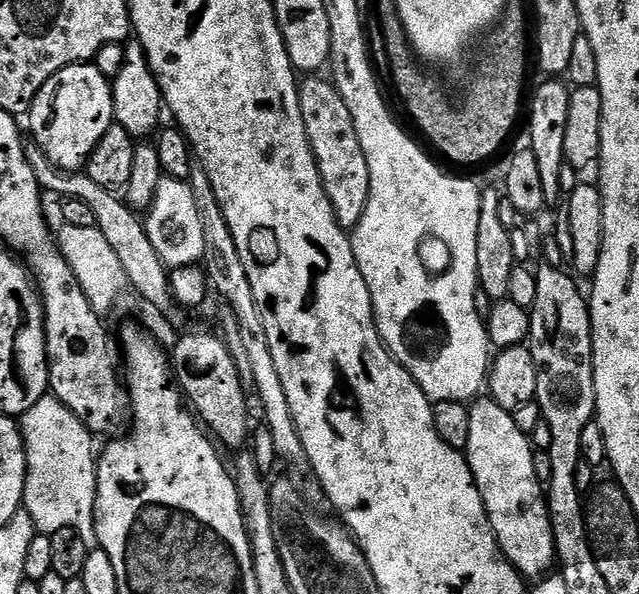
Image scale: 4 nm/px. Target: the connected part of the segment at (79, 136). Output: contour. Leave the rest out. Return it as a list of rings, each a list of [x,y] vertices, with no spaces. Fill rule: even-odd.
[[[99,64],[71,65],[58,75],[46,79],[42,91],[26,114],[32,128],[31,140],[60,169],[80,171],[88,164],[88,156],[98,147],[102,135],[115,122],[112,81],[99,69]]]

